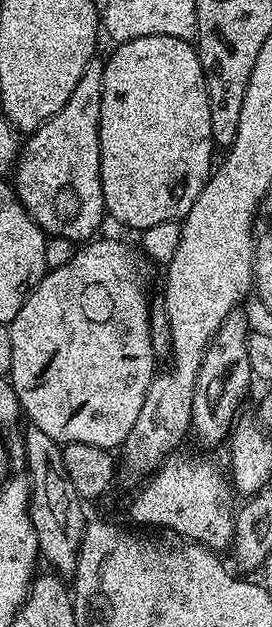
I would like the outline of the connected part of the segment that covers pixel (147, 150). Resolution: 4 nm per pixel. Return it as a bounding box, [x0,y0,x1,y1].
[99,34,217,232]

